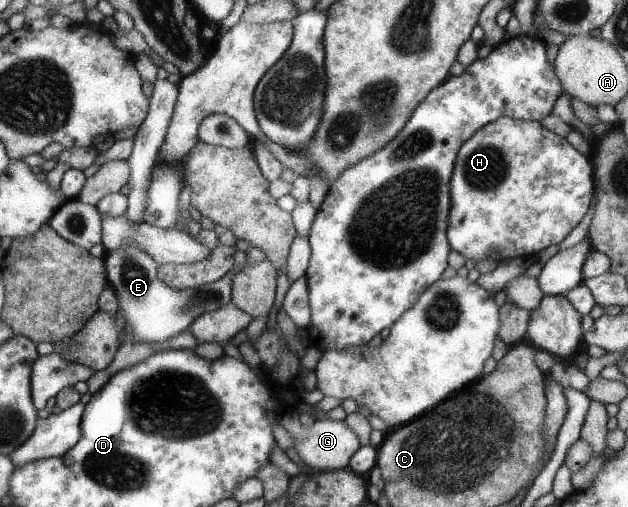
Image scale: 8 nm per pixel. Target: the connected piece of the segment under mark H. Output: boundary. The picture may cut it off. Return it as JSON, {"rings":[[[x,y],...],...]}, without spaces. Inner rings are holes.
{"rings":[[[508,116],[498,119],[482,126],[476,134],[462,145],[458,151],[454,170],[454,211],[449,211],[450,216],[450,247],[454,247],[458,253],[468,259],[480,261],[482,259],[494,259],[496,262],[521,258],[524,256],[535,256],[540,254],[548,246],[556,245],[564,241],[565,237],[576,229],[581,219],[589,211],[590,199],[594,191],[594,181],[592,181],[592,165],[590,161],[580,155],[566,138],[563,138],[548,129],[544,129],[540,122],[532,120],[517,120]]]}

